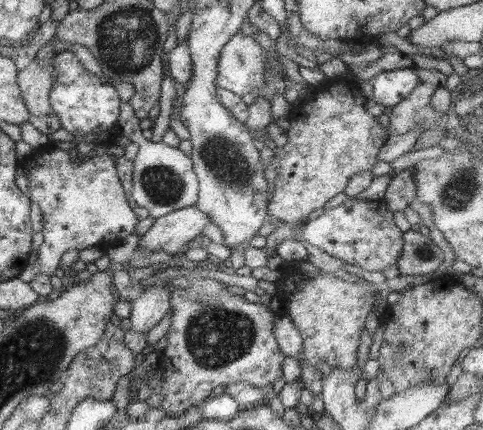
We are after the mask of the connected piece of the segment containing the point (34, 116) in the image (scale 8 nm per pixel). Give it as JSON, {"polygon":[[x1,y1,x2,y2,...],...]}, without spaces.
{"polygon":[[54,56,46,61,35,58,27,67,18,70,19,89,28,112,31,113,28,122,45,134,52,134,61,128,59,118,51,109,49,101,55,70]]}

